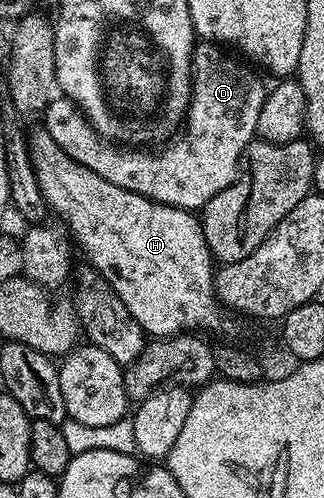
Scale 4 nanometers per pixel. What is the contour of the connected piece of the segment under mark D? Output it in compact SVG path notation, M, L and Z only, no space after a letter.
M197 42L194 52L194 90L192 101L188 104L186 126L175 138L163 144L164 151L133 149L131 146L117 145L113 140L104 138L92 128L92 122L84 116L79 105L67 97L55 100L56 123L47 124L50 137L54 137L54 145L58 145L58 149L62 149L66 157L74 157L78 165L94 169L98 177L106 177L106 181L122 185L122 189L130 189L156 203L180 207L183 211L199 212L214 196L222 193L222 189L226 189L236 180L242 153L246 145L250 145L253 139L257 138L258 113L262 113L266 94L266 86L264 87L263 81L251 71L253 68L247 62L239 63L238 60L231 59L226 52L228 51L221 49L214 42Z

